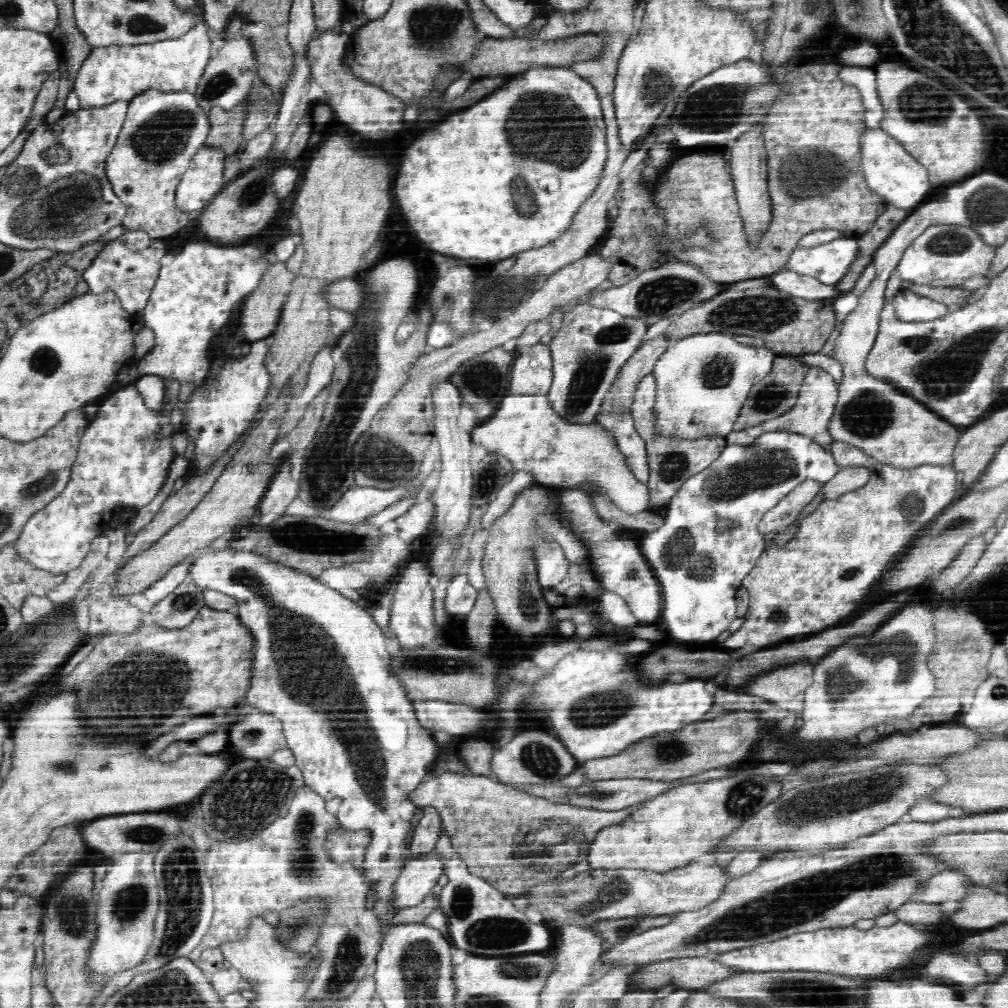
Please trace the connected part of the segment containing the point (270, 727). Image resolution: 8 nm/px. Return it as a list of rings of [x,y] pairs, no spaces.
[[[252,709],[236,721],[230,730],[230,744],[242,758],[260,760],[287,747],[283,722],[274,715]]]

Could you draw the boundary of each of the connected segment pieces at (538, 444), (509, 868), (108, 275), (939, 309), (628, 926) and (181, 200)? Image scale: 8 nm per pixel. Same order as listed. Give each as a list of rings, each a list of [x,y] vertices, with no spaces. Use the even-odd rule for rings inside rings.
[[[507,395],[498,406],[495,414],[484,420],[471,434],[472,442],[488,450],[488,453],[496,453],[502,459],[512,463],[517,471],[530,472],[537,483],[550,488],[574,489],[578,487],[594,487],[608,495],[614,502],[614,506],[628,514],[636,514],[649,510],[650,491],[646,484],[636,480],[626,467],[624,455],[618,451],[618,444],[612,433],[604,429],[598,422],[591,424],[570,424],[558,417],[546,395]]]
[[[443,772],[438,776],[427,776],[422,784],[418,784],[418,788],[408,795],[410,795],[410,799],[417,807],[433,806],[439,812],[443,828],[445,828],[446,834],[450,837],[454,851],[459,854],[459,857],[467,865],[468,871],[486,880],[496,890],[504,892],[504,895],[508,896],[510,894],[510,897],[521,897],[520,894],[522,892],[528,892],[534,884],[542,882],[542,878],[550,880],[550,876],[558,876],[558,872],[570,868],[570,864],[574,864],[574,860],[586,860],[586,844],[592,843],[594,836],[602,828],[610,825],[620,825],[633,813],[631,807],[622,808],[622,810],[596,810],[593,808],[575,807],[568,803],[553,803],[551,800],[522,792],[516,786],[498,783],[492,776],[487,777],[486,775],[474,775],[472,773],[463,775],[462,773]]]
[[[142,229],[127,230],[104,245],[98,256],[84,271],[83,277],[90,293],[102,294],[102,292],[114,291],[126,312],[141,314],[158,280],[161,260],[167,254],[163,239],[153,239]]]
[[[902,290],[893,300],[895,314],[903,323],[919,323],[944,316],[950,309],[941,301],[930,300],[912,291]]]
[[[640,915],[614,920],[603,920],[584,928],[592,929],[596,935],[600,935],[601,940],[604,939],[608,943],[618,945],[620,941],[632,937],[632,932],[640,934],[652,928],[659,928],[659,926],[668,924],[672,919],[672,915]]]
[[[208,146],[199,148],[178,184],[175,198],[178,209],[195,215],[223,190],[222,172],[226,157],[222,149]]]

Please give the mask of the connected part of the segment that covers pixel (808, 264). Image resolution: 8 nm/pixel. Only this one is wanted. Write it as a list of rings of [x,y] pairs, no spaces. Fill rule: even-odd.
[[[841,236],[818,246],[800,247],[792,250],[781,271],[797,272],[817,278],[822,284],[835,286],[848,274],[852,262],[858,258],[855,238]]]

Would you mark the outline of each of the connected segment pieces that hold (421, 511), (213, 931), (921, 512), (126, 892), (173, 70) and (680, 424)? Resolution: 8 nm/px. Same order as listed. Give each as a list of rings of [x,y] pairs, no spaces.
[[[430,498],[420,502],[420,504],[416,502],[414,506],[411,506],[393,522],[396,523],[400,538],[404,538],[410,543],[417,537],[430,535],[430,525],[435,516],[435,504]]]
[[[303,785],[294,792],[287,813],[276,818],[274,824],[270,824],[260,836],[253,836],[240,844],[214,842],[214,846],[210,846],[210,850],[206,852],[205,872],[213,888],[215,910],[210,929],[200,944],[189,954],[189,959],[198,963],[200,954],[206,948],[219,948],[223,942],[240,940],[247,932],[250,918],[263,917],[266,912],[281,914],[283,910],[290,909],[290,904],[299,904],[308,901],[312,896],[320,896],[329,906],[329,915],[325,916],[321,938],[313,946],[313,949],[321,952],[322,960],[318,964],[318,971],[304,999],[307,1000],[307,1004],[320,1002],[323,1006],[340,1005],[356,990],[360,980],[366,976],[368,966],[375,962],[389,928],[394,928],[398,923],[423,922],[437,909],[441,909],[440,897],[431,894],[421,904],[399,911],[390,922],[378,920],[366,907],[370,886],[363,878],[363,874],[356,872],[352,864],[334,864],[330,856],[326,856],[326,849],[322,848],[323,842],[326,841],[326,834],[336,824],[336,820],[337,818],[333,817],[325,807],[325,800],[312,788]]]
[[[870,460],[869,476],[870,482],[866,482],[864,486],[850,492],[844,492],[840,498],[836,500],[823,500],[819,506],[804,517],[798,527],[798,532],[787,543],[773,545],[765,545],[760,558],[757,560],[755,567],[749,572],[749,575],[742,581],[741,586],[744,587],[749,594],[749,607],[744,616],[742,626],[732,633],[724,642],[726,648],[744,648],[744,646],[766,646],[766,644],[778,644],[784,640],[792,640],[798,634],[808,634],[808,632],[818,632],[830,624],[838,624],[838,620],[850,616],[854,610],[864,608],[862,600],[870,594],[870,588],[874,588],[875,582],[880,576],[886,572],[886,568],[890,568],[890,564],[894,564],[894,560],[898,560],[898,552],[902,552],[908,544],[914,542],[914,537],[926,529],[935,520],[934,518],[942,511],[952,505],[956,500],[956,472],[953,464],[948,466],[940,465],[919,465],[916,468],[898,468],[892,465],[882,465],[876,460]]]
[[[128,852],[113,859],[107,869],[102,890],[98,892],[98,938],[88,960],[88,971],[104,977],[106,983],[124,970],[140,966],[154,945],[154,920],[159,910],[154,864],[152,852]]]
[[[196,11],[194,28],[174,39],[132,47],[93,48],[76,75],[73,90],[82,108],[105,107],[118,101],[129,101],[150,89],[195,94],[206,65],[215,52],[216,45],[211,42],[210,29],[201,12]]]
[[[722,332],[698,333],[670,340],[653,368],[657,383],[655,396],[655,431],[666,438],[690,439],[734,432],[735,421],[744,407],[752,388],[770,374],[775,354],[768,347],[756,347],[734,340],[734,335]]]

